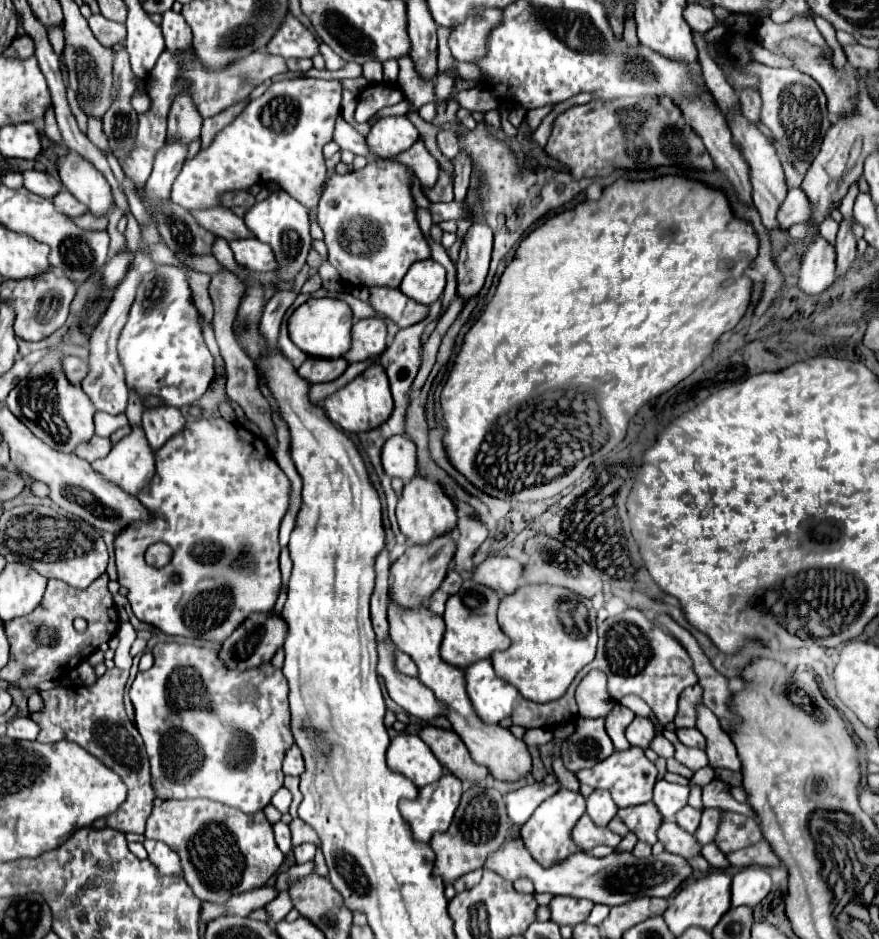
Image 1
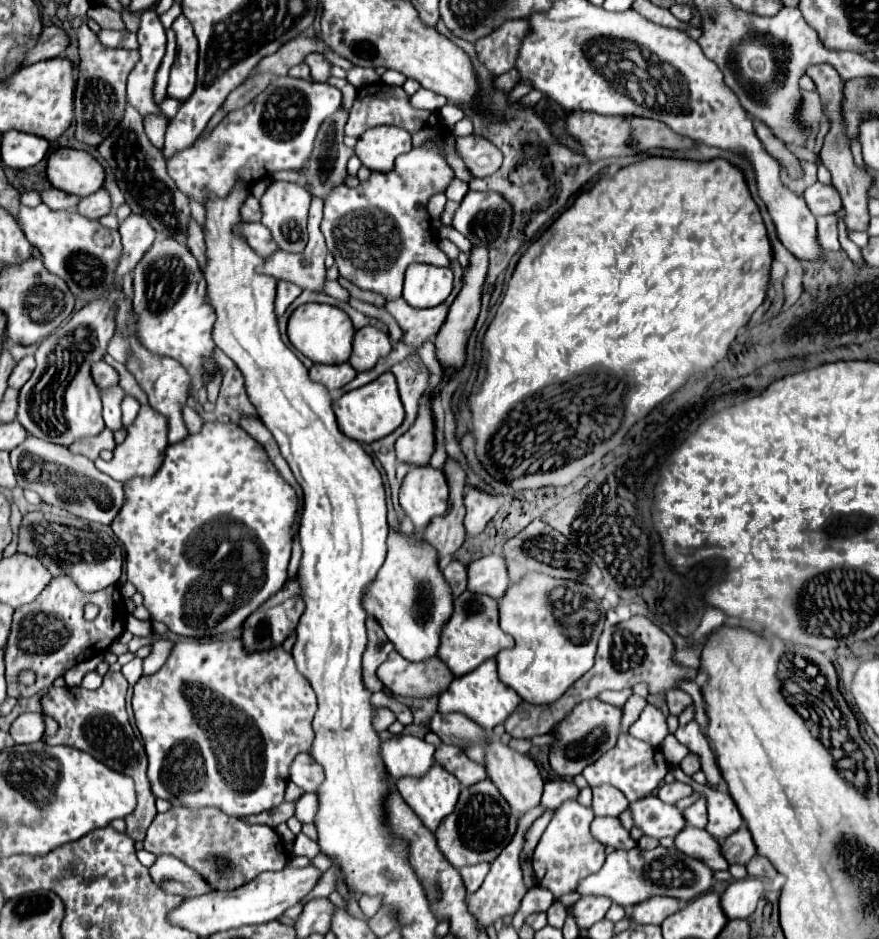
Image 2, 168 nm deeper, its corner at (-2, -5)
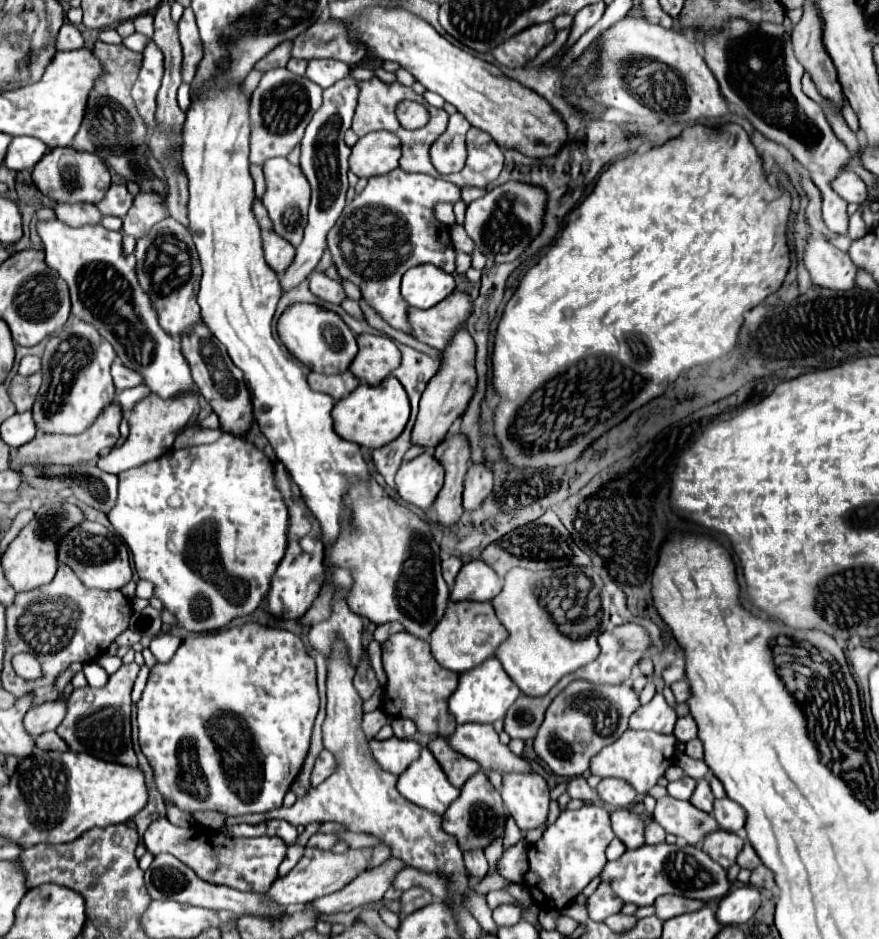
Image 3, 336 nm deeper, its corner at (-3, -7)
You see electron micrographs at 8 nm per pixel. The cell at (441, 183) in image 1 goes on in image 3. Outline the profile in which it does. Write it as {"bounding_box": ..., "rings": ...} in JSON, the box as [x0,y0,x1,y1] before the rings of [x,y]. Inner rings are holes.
{"bounding_box":[450,223,474,253],"rings":[[[454,223],[450,227],[450,235],[452,235],[452,243],[454,243],[456,249],[462,249],[466,253],[470,253],[474,249],[474,243],[470,241],[470,237],[466,235],[466,231],[464,231],[464,227],[460,223]]]}

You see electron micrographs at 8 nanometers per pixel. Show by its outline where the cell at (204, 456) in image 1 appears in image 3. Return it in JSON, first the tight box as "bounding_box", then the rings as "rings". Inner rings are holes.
{"bounding_box":[108,431,290,633],"rings":[[[224,431],[222,437],[218,441],[214,441],[214,443],[210,443],[210,445],[194,445],[194,447],[186,447],[186,449],[170,449],[168,453],[164,453],[156,461],[144,463],[142,467],[136,467],[136,469],[130,469],[130,471],[122,471],[118,475],[118,479],[120,479],[118,501],[116,501],[114,509],[110,511],[108,519],[110,519],[112,527],[114,527],[114,531],[130,547],[138,577],[154,583],[154,597],[160,599],[164,603],[164,609],[168,609],[176,617],[178,627],[182,627],[182,629],[186,629],[190,633],[216,631],[216,629],[228,627],[232,619],[250,615],[260,607],[262,599],[266,597],[266,593],[270,589],[270,579],[272,579],[274,571],[278,569],[280,561],[286,555],[288,527],[290,527],[288,505],[286,505],[286,499],[280,493],[280,489],[276,485],[276,479],[274,479],[274,461],[262,449],[258,449],[246,437],[230,435],[230,433]]]}

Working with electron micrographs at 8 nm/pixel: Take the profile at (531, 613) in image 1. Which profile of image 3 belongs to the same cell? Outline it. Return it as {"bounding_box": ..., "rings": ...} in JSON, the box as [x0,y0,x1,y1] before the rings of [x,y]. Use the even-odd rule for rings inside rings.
{"bounding_box":[492,567,600,697],"rings":[[[514,567],[504,577],[504,587],[492,601],[496,609],[496,617],[510,633],[510,637],[498,647],[496,657],[500,659],[508,677],[528,697],[546,695],[564,675],[574,673],[576,669],[588,665],[600,653],[600,647],[596,643],[596,637],[600,635],[600,631],[590,631],[590,637],[578,639],[578,641],[572,641],[558,631],[550,613],[540,605],[536,597],[538,581],[540,581],[538,573],[526,571],[522,567]]]}

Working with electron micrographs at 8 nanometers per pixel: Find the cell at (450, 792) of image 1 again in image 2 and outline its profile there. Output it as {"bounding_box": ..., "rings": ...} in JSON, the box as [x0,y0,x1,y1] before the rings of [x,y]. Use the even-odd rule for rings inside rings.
{"bounding_box":[397,765,461,829],"rings":[[[433,765],[425,777],[401,777],[397,789],[405,803],[419,815],[423,825],[437,829],[441,819],[455,809],[461,783],[449,771]]]}

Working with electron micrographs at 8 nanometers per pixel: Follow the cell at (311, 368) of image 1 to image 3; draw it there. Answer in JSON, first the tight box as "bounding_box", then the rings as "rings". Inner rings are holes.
{"bounding_box":[308,373,358,401],"rings":[[[310,373],[308,383],[314,391],[322,391],[334,397],[334,401],[340,401],[348,393],[352,393],[358,387],[358,379],[350,373],[338,373],[338,375],[322,375],[322,373]]]}

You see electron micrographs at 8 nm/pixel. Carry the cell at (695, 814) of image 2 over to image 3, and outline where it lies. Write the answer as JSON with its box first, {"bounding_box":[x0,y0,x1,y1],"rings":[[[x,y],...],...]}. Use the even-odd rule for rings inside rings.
{"bounding_box":[690,779,714,813],"rings":[[[702,779],[702,781],[696,785],[696,791],[694,791],[694,795],[690,797],[690,803],[692,803],[694,807],[698,807],[700,811],[704,811],[704,813],[712,813],[712,801],[714,801],[714,795],[712,795],[712,791],[710,791],[710,785],[708,785],[706,779]]]}

